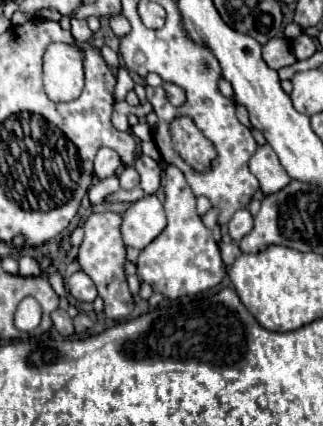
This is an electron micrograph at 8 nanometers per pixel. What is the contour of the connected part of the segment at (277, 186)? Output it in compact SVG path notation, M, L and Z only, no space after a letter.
M270 144L256 148L254 156L250 158L250 172L258 178L264 194L278 192L290 182L290 176L286 176L286 170L282 168L282 164L280 164L276 152L270 148Z

